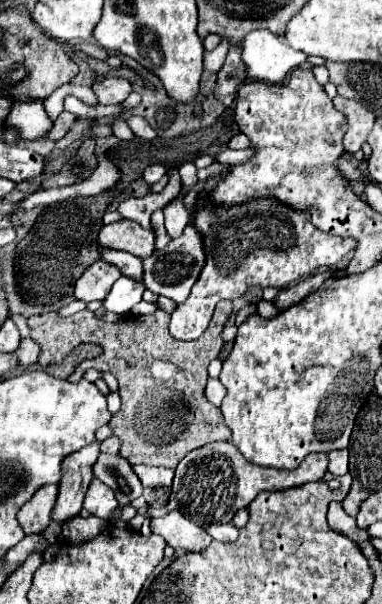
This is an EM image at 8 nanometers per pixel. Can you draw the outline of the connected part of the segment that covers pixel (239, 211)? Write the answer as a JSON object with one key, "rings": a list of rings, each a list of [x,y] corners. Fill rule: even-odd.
{"rings":[[[255,200],[255,202],[243,204],[237,208],[229,208],[229,210],[227,208],[209,208],[209,206],[205,206],[205,202],[201,202],[195,212],[195,224],[205,240],[207,264],[203,268],[201,278],[195,282],[189,298],[185,302],[177,304],[177,308],[171,314],[169,332],[177,340],[197,340],[209,326],[219,300],[223,300],[223,298],[235,300],[243,296],[247,292],[247,288],[251,288],[251,286],[285,288],[289,284],[295,284],[305,274],[311,274],[313,270],[317,270],[321,266],[333,266],[355,246],[353,240],[329,236],[329,234],[317,230],[309,222],[307,216],[291,210],[289,206],[285,206],[281,202],[273,202],[273,200]]]}

